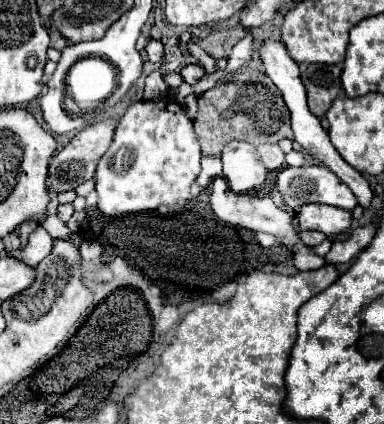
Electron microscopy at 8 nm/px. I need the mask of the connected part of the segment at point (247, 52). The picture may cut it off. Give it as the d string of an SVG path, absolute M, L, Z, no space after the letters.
M247 32L247 36L233 46L225 72L237 72L241 66L247 66L247 62L251 60L251 52L253 52L251 46L253 46L253 34Z

